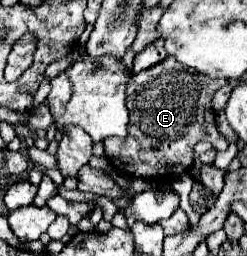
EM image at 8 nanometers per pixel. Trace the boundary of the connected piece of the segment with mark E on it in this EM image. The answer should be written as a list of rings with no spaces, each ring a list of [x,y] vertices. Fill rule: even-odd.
[[[168,57],[166,61],[136,73],[130,77],[126,93],[128,93],[128,109],[130,109],[130,123],[128,123],[128,137],[126,139],[104,139],[106,147],[106,157],[110,163],[120,171],[130,177],[148,177],[154,181],[170,181],[180,177],[182,173],[188,173],[192,167],[192,153],[194,145],[198,141],[208,141],[212,147],[218,147],[218,151],[226,151],[228,141],[224,135],[218,133],[216,129],[216,115],[212,109],[212,95],[226,85],[222,79],[210,79],[194,69],[186,69],[184,65],[178,65],[174,57]],[[152,145],[158,145],[158,149],[152,149]]]

